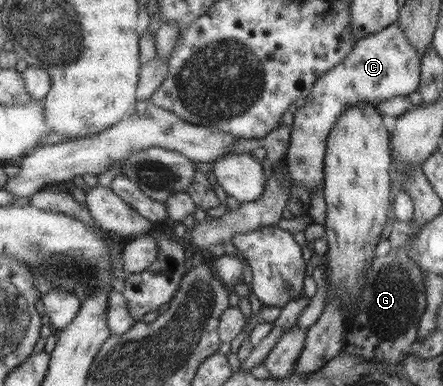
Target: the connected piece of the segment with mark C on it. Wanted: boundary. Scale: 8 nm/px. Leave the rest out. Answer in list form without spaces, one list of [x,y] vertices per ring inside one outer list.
[[[398,22],[391,23],[376,33],[371,33],[362,39],[357,39],[353,50],[346,56],[342,63],[326,72],[312,88],[306,97],[306,105],[298,108],[291,125],[291,136],[284,159],[289,167],[289,172],[296,184],[305,185],[310,196],[315,192],[316,186],[323,181],[325,168],[325,153],[327,150],[327,137],[341,114],[359,103],[380,103],[392,99],[397,95],[410,95],[419,88],[421,82],[421,57],[407,40],[402,26]]]

